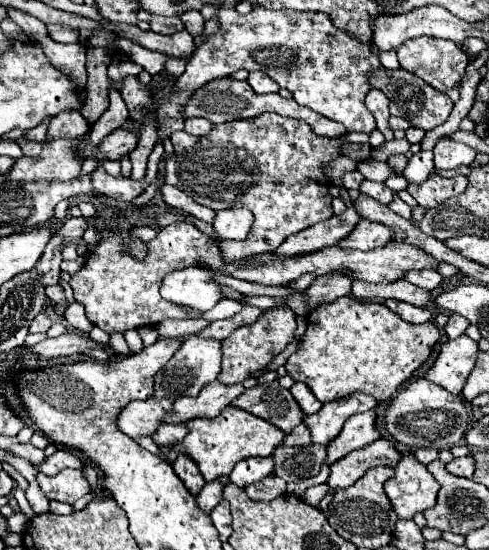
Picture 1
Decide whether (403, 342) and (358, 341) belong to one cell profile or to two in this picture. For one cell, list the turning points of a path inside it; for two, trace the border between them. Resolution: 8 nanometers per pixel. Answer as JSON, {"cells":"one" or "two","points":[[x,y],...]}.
{"cells":"one","points":[[380,346]]}

